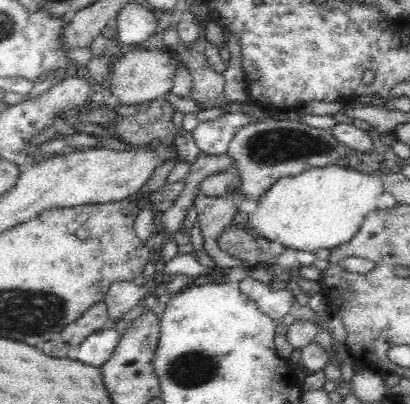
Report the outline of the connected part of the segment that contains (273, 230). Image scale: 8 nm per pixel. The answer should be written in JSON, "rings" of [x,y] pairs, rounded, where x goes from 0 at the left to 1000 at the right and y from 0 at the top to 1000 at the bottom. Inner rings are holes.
{"rings":[[[817,408],[768,413],[732,433],[680,443],[632,493],[632,502],[610,517],[605,557],[624,567],[637,594],[651,601],[680,599],[695,614],[759,626],[773,616],[807,619],[837,601],[851,601],[880,567],[890,537],[922,520],[922,488],[939,473],[934,450],[934,438],[888,431],[868,421],[856,423],[856,418],[832,418]]]}

